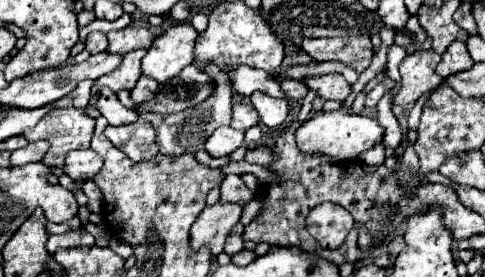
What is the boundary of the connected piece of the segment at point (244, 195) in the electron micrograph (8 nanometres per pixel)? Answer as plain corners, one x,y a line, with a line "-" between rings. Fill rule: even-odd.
226,176
224,182
220,184
220,202
250,202
254,194
246,188
246,184
240,180
240,176

